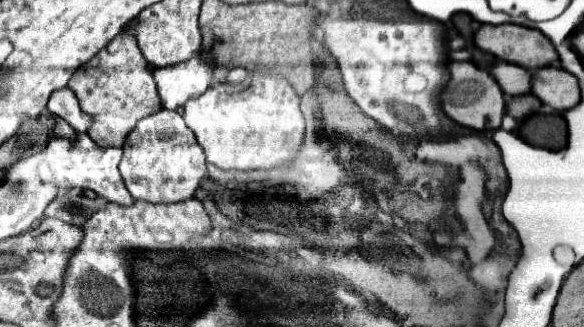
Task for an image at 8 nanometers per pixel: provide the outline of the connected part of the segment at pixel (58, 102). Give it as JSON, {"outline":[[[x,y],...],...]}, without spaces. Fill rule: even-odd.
{"outline":[[[63,87],[63,89],[59,89],[59,91],[55,91],[51,95],[51,99],[49,99],[49,113],[65,119],[75,131],[81,131],[81,133],[85,133],[87,127],[91,125],[89,115],[85,115],[85,113],[81,115],[77,97],[67,87]]]}

